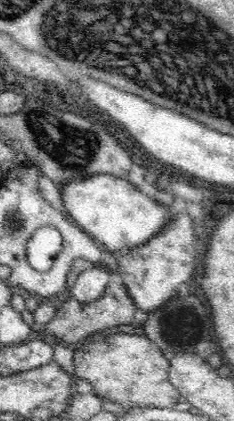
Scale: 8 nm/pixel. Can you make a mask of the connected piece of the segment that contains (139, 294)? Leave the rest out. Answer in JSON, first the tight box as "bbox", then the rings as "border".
{"bbox":[117,213,196,316],"border":[[[187,213],[172,214],[170,222],[166,222],[160,234],[154,234],[150,240],[129,251],[130,254],[117,258],[117,262],[120,262],[119,274],[122,274],[122,268],[126,268],[126,274],[118,279],[124,280],[128,295],[134,301],[139,315],[146,316],[148,312],[164,306],[164,300],[172,298],[178,292],[178,286],[182,282],[188,282],[192,276],[196,262],[196,236],[190,216]]]}

